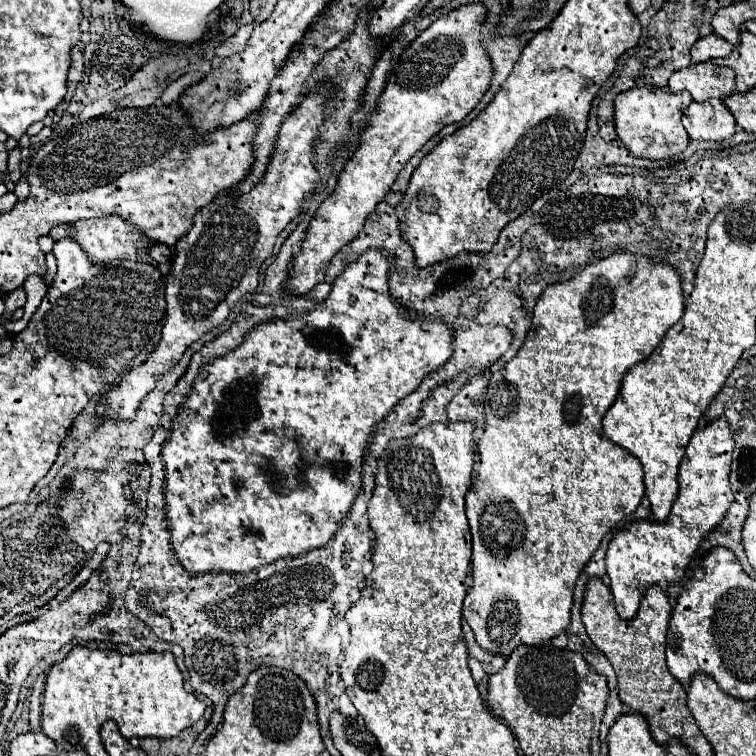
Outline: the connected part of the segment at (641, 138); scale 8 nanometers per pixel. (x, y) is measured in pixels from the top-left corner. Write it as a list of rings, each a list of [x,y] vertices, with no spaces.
[[[645,85],[645,87],[633,87],[629,91],[623,91],[615,97],[615,131],[619,139],[625,143],[625,147],[645,159],[669,159],[685,151],[689,143],[689,135],[681,123],[681,115],[687,109],[687,105],[693,101],[689,91],[671,93],[661,87]]]

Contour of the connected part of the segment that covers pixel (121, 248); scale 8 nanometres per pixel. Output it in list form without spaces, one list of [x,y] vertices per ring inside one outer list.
[[[111,217],[111,219],[85,219],[85,221],[77,221],[75,223],[75,233],[71,233],[67,229],[69,225],[57,225],[49,235],[53,239],[63,239],[63,237],[71,237],[77,239],[77,243],[81,243],[83,251],[97,263],[109,263],[109,261],[117,261],[117,259],[131,259],[131,261],[149,261],[147,249],[153,245],[147,239],[141,239],[141,235],[137,235],[137,231],[133,231],[133,227],[129,227],[125,221]]]

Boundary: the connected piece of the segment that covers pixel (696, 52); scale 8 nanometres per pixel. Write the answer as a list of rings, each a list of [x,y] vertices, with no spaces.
[[[711,33],[711,35],[699,37],[695,41],[695,45],[691,47],[691,59],[693,59],[693,63],[713,61],[713,59],[719,59],[719,57],[729,55],[731,49],[733,49],[733,45],[729,41],[725,41],[719,35]]]

